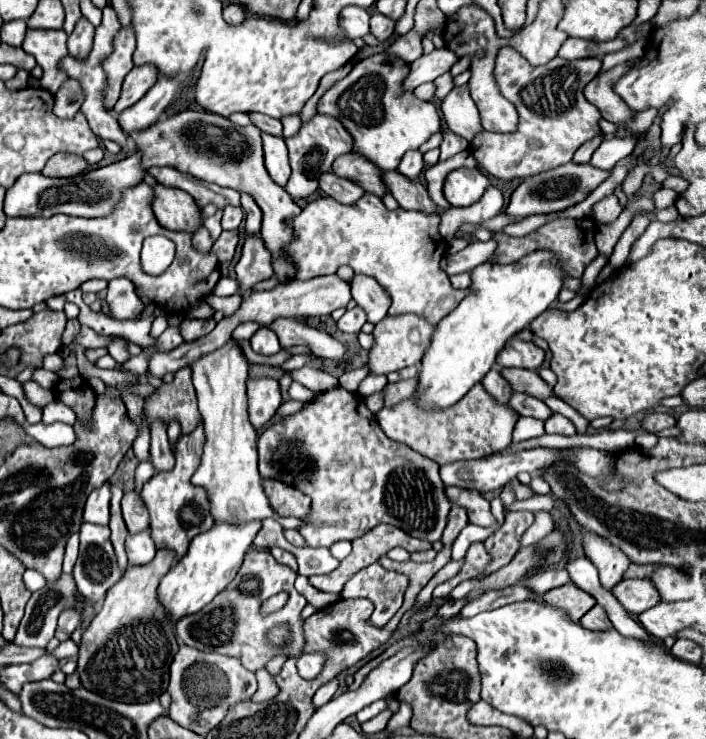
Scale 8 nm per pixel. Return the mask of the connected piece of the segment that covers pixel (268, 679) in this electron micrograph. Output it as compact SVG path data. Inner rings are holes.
M260 669L260 671L256 673L256 677L258 677L258 690L254 693L252 701L262 703L262 701L270 701L272 697L276 697L279 692L279 687L276 687L274 677L272 677L266 669ZM268 693L274 693L274 695L268 695Z

